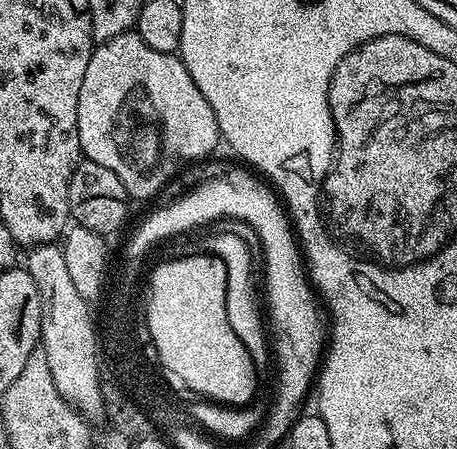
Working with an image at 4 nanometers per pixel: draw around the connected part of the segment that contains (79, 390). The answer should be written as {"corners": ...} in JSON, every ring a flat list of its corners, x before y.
{"corners":[[58,243,37,244,28,252,31,253,27,256,25,269,37,284,40,294,41,347,45,360,49,362,49,370,53,373,53,386,57,386,61,398,71,401,76,410,81,412,87,390,97,390,97,387,93,388,91,380,101,378,97,320,89,301,77,294,71,275,68,275,65,254]]}

